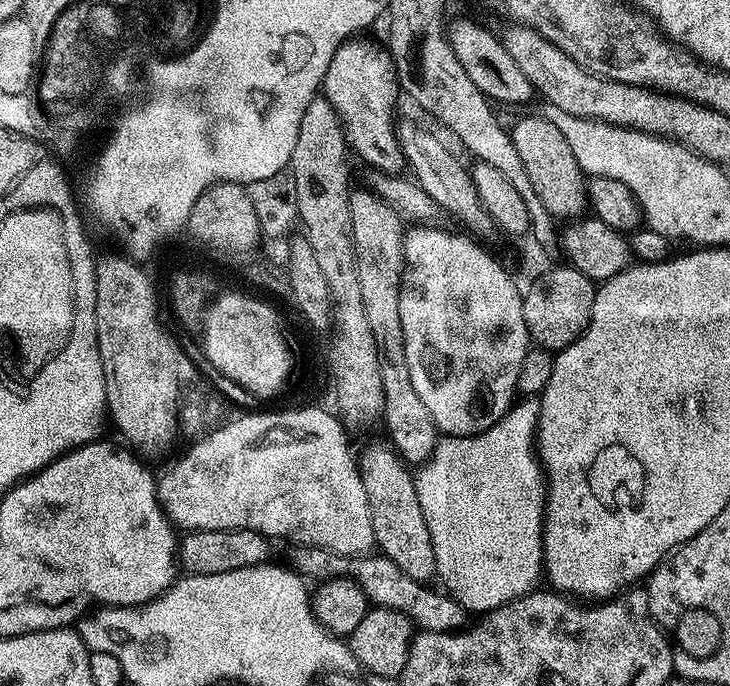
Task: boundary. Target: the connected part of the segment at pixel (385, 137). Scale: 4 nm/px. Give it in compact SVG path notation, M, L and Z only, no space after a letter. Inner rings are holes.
M353 38L346 41L330 58L330 66L326 66L322 96L328 100L343 124L344 139L352 152L356 151L369 165L369 169L378 172L388 172L391 176L401 175L405 171L406 161L400 148L398 135L398 120L396 116L396 95L401 95L401 87L397 83L395 62L383 43L375 44L372 40Z

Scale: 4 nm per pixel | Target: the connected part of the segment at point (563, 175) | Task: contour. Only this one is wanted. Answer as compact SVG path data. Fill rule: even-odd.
M547 115L524 116L510 128L512 144L517 147L518 155L526 166L534 194L542 198L542 206L553 216L564 222L572 222L585 215L589 207L588 185L583 170L570 150L570 142L562 135L562 130L548 120Z

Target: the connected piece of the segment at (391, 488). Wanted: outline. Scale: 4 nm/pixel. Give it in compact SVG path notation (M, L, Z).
M385 446L359 453L358 467L362 486L366 486L366 502L370 506L370 526L374 526L375 547L387 560L394 562L402 574L410 574L410 578L421 582L435 581L434 542L418 502L416 482L409 465L391 447Z

